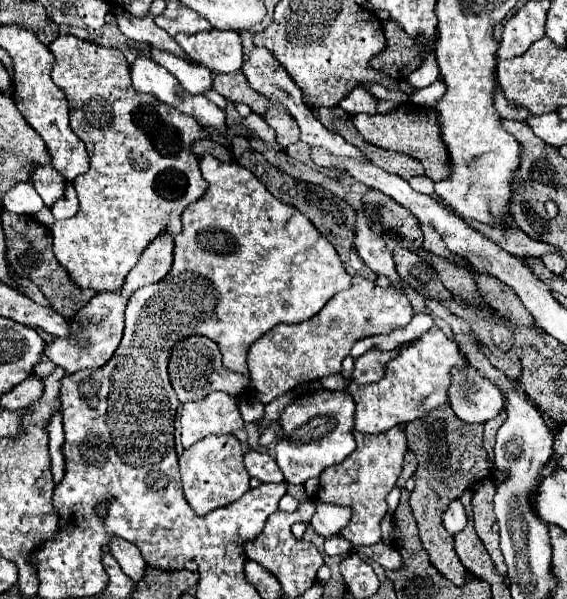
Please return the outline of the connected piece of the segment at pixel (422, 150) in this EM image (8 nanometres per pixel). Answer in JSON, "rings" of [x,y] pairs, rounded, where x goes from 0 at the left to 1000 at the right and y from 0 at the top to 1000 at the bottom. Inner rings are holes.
{"rings":[[[714,170],[697,187],[686,187],[679,194],[672,194],[672,190],[668,194],[630,190],[623,197],[623,207],[647,237],[654,237],[675,250],[693,250],[693,254],[707,254],[707,257],[718,257],[725,264],[735,264],[750,280],[750,294],[757,294],[764,304],[785,301],[792,294],[792,277],[788,277],[792,257],[778,237],[774,210],[771,210],[771,197],[767,197],[764,180],[739,180],[728,170]]]}

